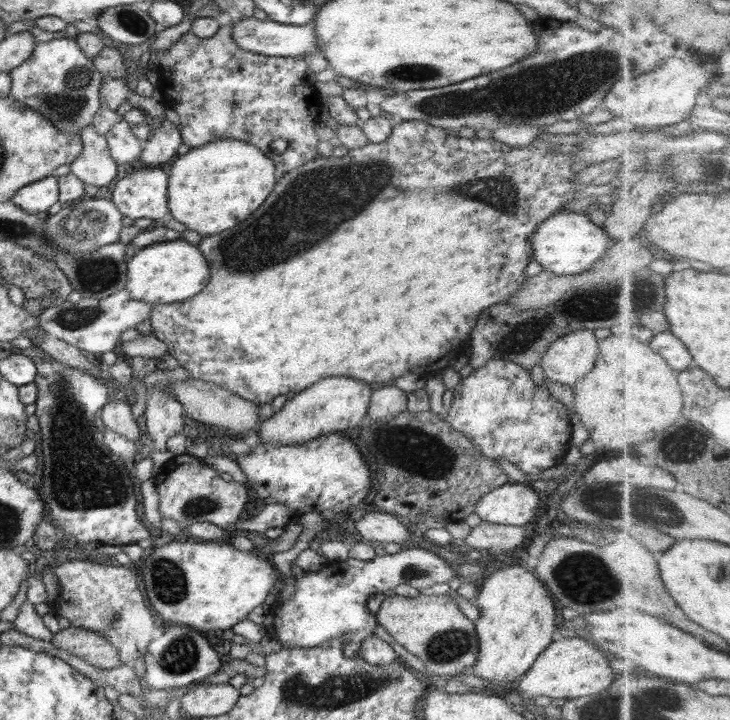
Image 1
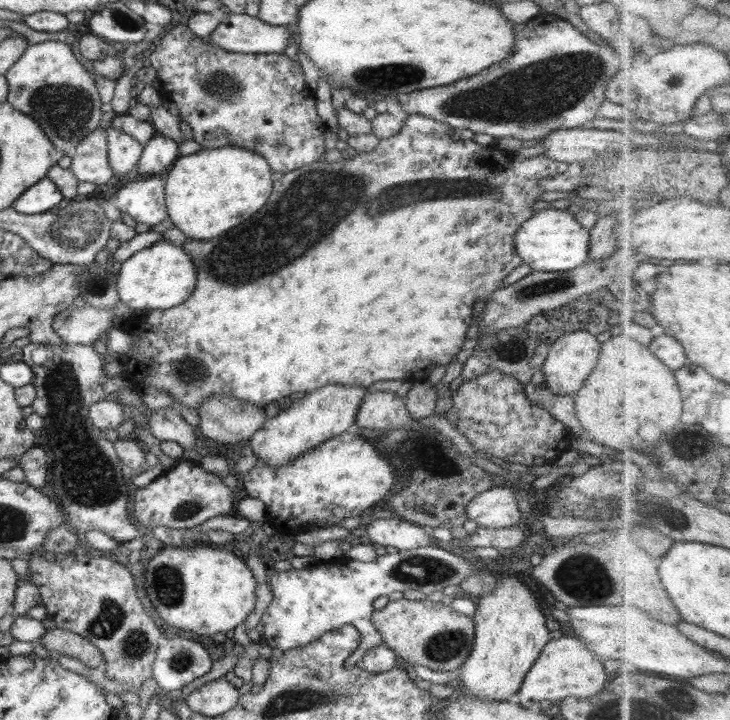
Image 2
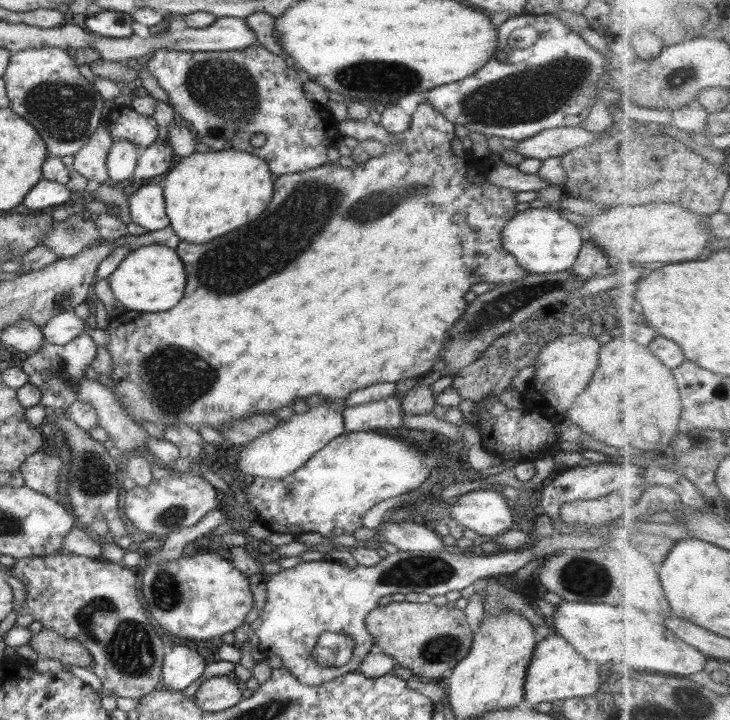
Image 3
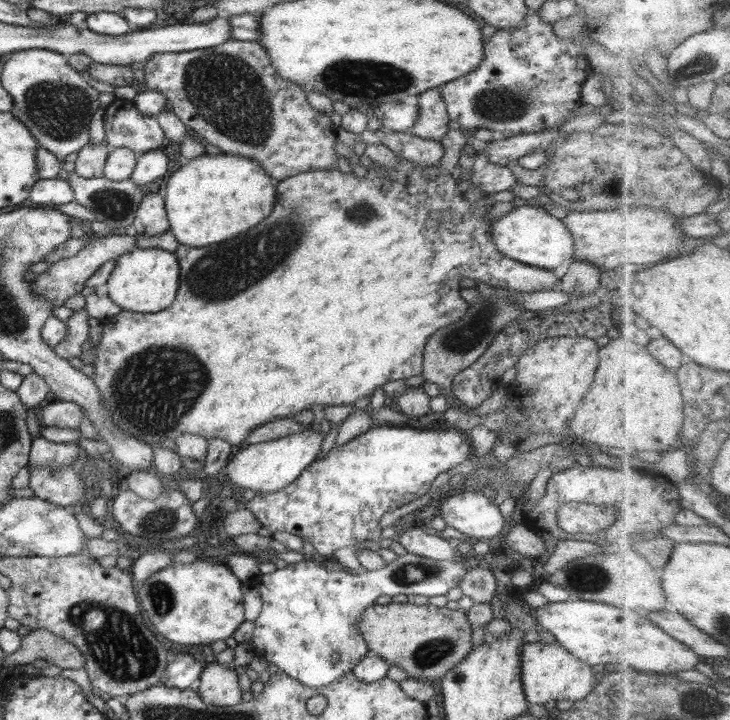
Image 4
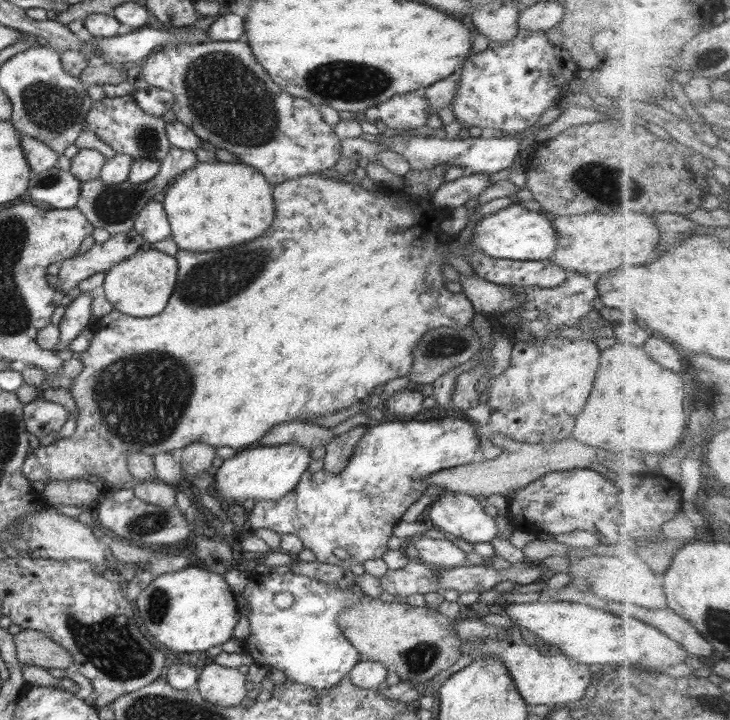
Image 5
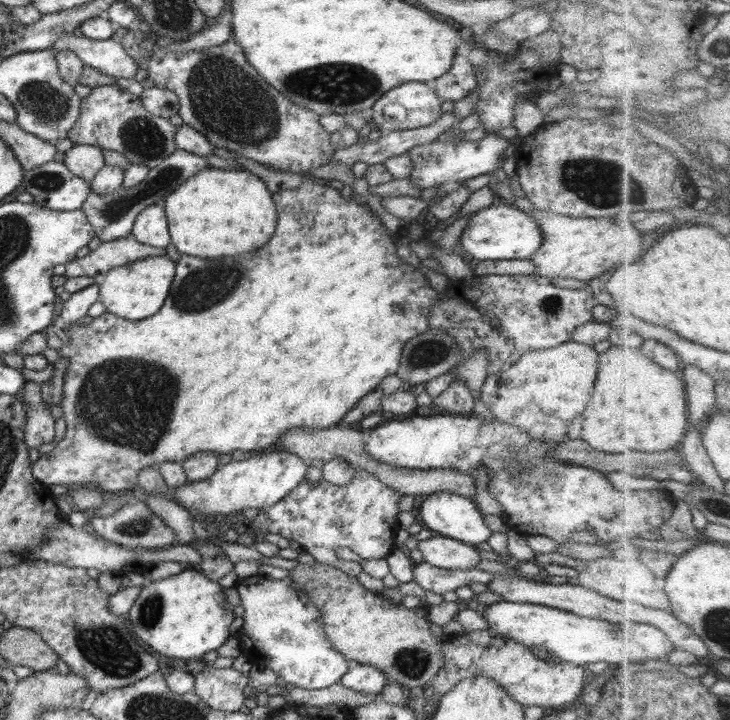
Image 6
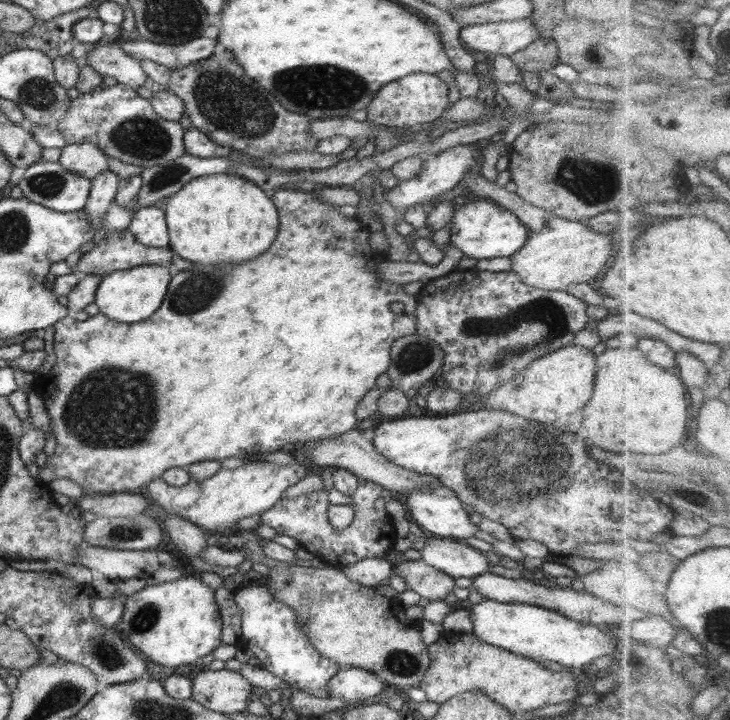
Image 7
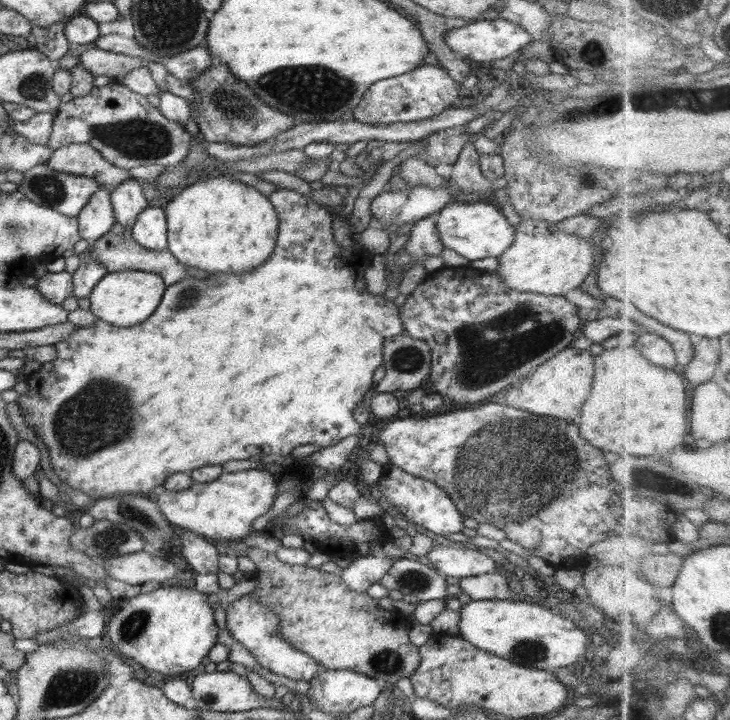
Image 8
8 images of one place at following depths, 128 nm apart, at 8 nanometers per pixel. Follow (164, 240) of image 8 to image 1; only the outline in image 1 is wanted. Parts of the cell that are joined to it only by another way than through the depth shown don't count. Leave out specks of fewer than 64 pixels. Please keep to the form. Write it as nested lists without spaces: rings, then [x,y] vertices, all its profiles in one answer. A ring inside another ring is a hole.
[[[162,167],[121,174],[114,182],[109,197],[123,216],[135,220],[160,220],[169,216],[167,186],[168,175]]]

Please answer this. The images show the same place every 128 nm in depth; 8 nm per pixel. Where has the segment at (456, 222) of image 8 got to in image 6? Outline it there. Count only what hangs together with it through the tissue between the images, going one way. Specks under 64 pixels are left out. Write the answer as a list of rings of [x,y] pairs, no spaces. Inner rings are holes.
[[[491,204],[469,216],[459,239],[463,251],[471,258],[482,260],[526,260],[542,248],[538,223],[516,206]]]

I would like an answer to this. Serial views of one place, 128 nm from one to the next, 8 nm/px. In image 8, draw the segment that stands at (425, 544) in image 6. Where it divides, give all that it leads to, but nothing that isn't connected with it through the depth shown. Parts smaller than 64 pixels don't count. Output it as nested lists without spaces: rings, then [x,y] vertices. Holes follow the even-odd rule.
[[[436,545],[435,549],[429,550],[427,556],[430,564],[434,564],[440,574],[459,579],[500,570],[495,560],[471,548]]]

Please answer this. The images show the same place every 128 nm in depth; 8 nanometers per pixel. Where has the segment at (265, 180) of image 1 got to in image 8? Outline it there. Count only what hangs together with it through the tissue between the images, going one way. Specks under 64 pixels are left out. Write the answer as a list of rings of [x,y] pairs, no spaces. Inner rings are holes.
[[[221,176],[200,179],[170,199],[165,217],[167,250],[180,264],[204,272],[240,274],[264,264],[276,246],[279,230],[274,205],[247,178],[241,181]]]

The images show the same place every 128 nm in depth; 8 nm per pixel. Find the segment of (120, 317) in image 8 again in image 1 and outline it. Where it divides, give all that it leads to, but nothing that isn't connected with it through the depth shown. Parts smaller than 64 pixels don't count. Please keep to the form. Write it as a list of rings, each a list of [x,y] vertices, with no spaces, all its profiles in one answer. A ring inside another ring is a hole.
[[[184,239],[163,241],[136,250],[134,257],[128,261],[125,290],[130,293],[132,300],[142,301],[148,305],[173,304],[187,300],[196,296],[198,292],[202,292],[206,284],[210,282],[210,264],[204,258],[206,257],[200,253],[197,246],[188,244]]]

